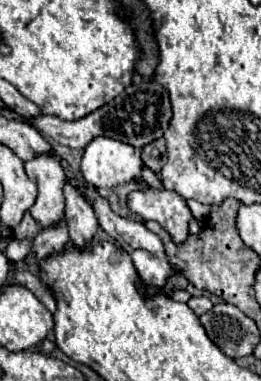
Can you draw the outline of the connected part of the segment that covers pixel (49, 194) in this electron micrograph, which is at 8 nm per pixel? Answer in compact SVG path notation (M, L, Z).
M38 155L24 163L26 175L38 185L38 199L30 209L30 215L40 227L54 227L64 219L64 181L66 175L56 155Z

